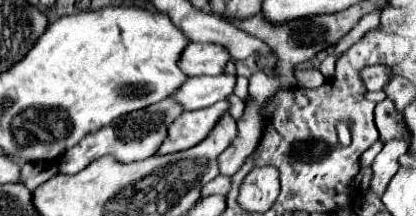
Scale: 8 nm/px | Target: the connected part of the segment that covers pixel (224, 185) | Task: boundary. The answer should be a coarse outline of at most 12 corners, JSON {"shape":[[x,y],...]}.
{"shape":[[217,176],[201,188],[201,196],[227,194],[229,178]]}

